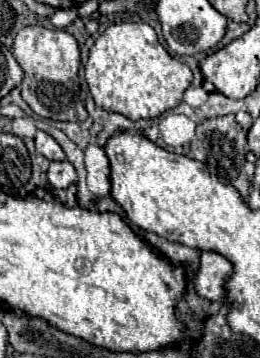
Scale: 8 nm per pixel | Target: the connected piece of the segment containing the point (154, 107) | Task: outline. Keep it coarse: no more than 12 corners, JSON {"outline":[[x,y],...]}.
{"outline":[[150,24],[108,26],[86,82],[100,108],[150,120],[192,82]]}

